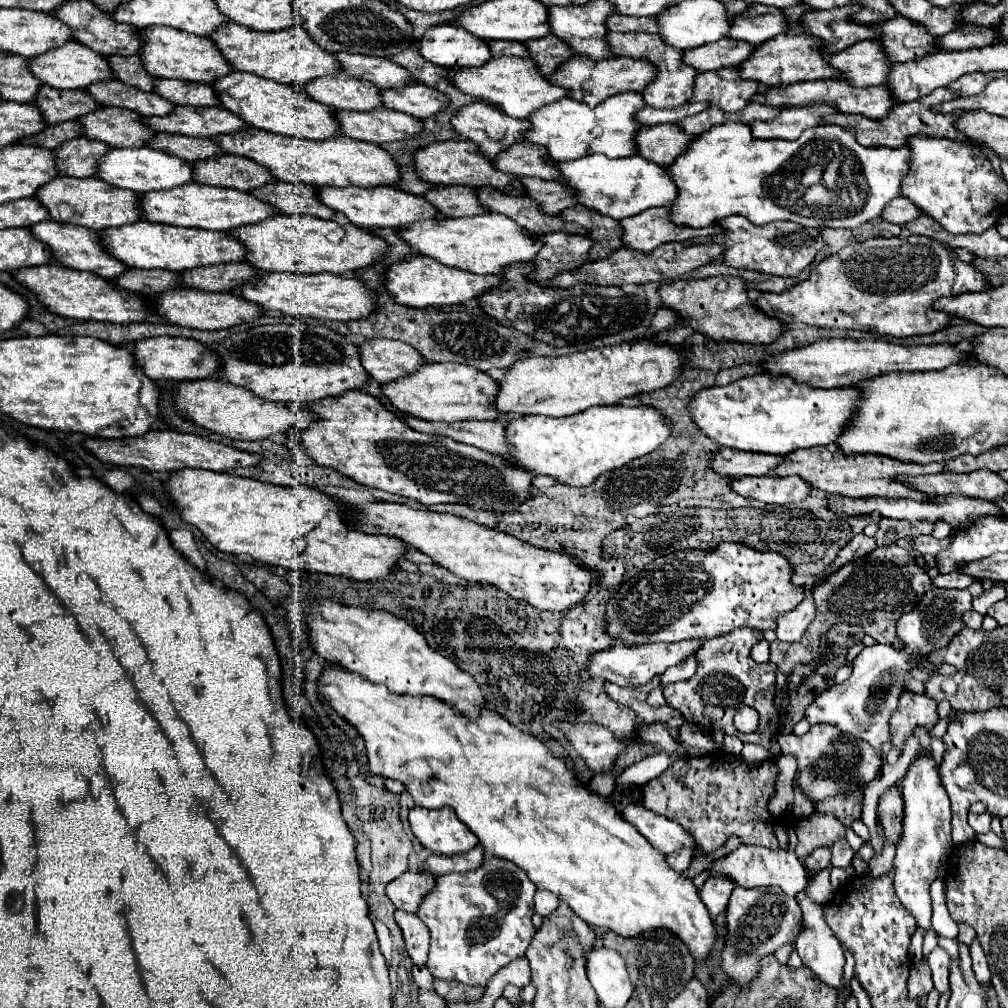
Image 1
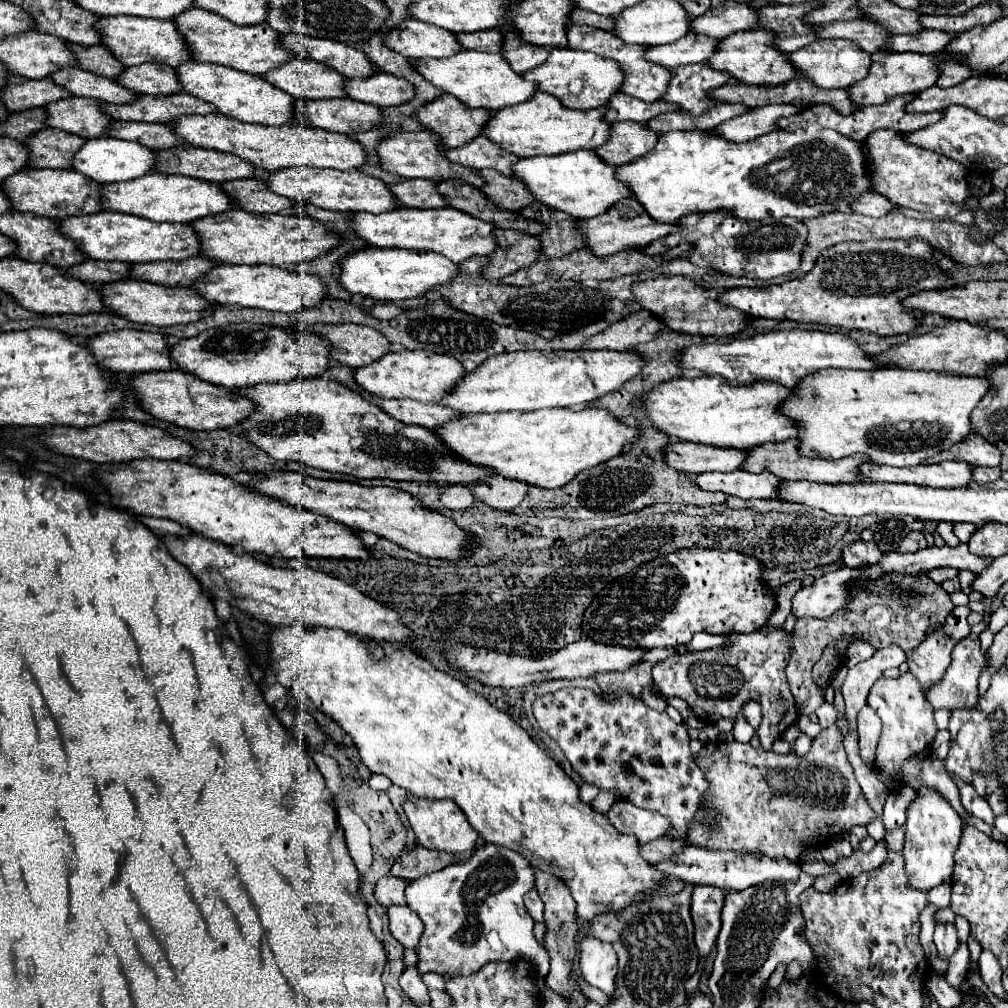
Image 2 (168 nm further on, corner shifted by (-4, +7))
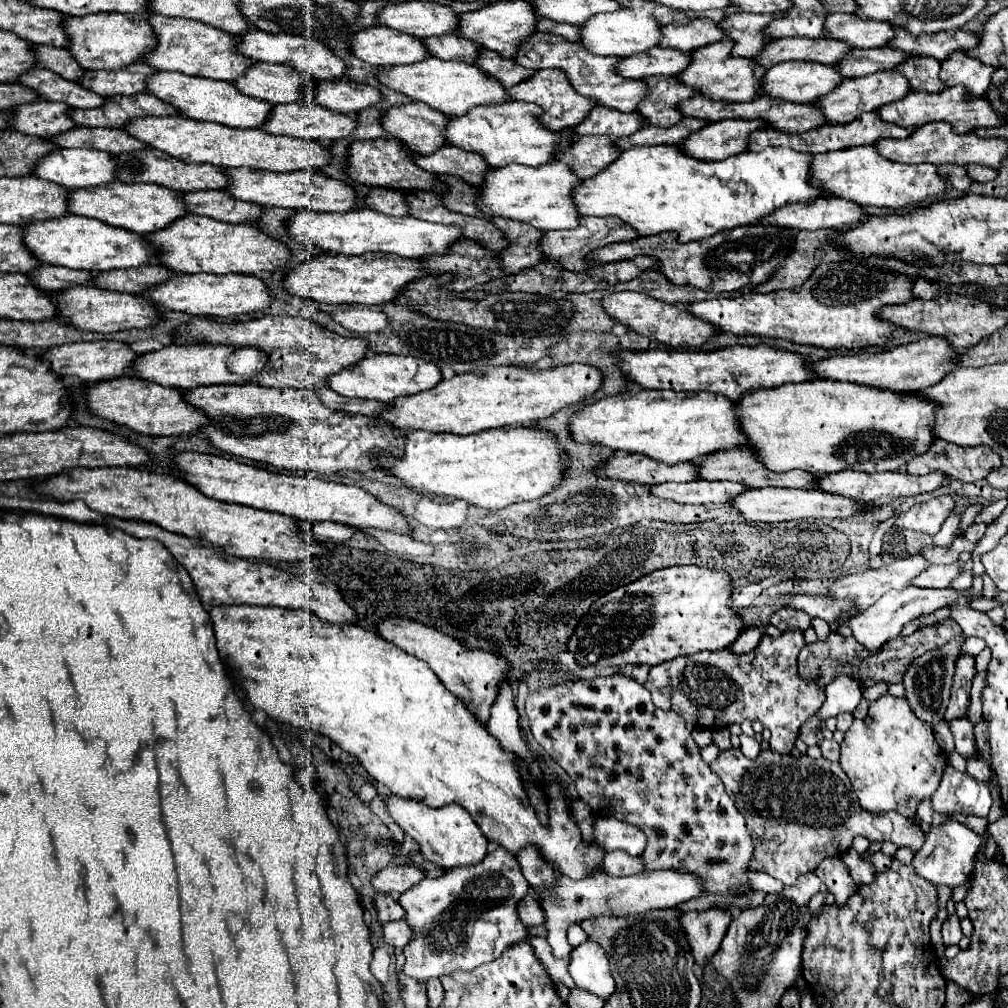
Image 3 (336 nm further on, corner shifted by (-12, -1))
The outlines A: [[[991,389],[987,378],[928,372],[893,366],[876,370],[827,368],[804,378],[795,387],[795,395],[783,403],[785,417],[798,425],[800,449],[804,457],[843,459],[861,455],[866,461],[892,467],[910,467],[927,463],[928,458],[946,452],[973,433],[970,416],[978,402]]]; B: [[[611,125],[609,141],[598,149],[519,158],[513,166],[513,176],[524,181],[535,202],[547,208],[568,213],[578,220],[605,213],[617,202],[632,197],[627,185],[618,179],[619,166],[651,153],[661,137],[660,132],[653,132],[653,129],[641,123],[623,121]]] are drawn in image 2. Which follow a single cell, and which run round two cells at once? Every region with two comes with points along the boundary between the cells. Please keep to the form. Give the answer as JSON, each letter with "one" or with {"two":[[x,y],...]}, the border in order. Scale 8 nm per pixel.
{"A":"one","B":{"two":[[595,150],[610,164],[618,166]]}}

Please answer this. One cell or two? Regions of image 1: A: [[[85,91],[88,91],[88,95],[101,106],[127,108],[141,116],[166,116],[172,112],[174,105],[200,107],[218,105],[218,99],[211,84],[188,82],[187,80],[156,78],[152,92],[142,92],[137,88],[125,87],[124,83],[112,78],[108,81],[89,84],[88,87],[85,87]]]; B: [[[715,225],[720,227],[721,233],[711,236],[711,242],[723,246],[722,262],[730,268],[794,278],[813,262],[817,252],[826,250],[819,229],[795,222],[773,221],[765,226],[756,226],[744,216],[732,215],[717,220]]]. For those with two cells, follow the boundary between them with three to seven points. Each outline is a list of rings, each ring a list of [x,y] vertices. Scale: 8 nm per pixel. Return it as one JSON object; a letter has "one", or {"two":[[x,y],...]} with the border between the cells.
{"A":{"two":[[152,93],[163,97],[174,104]]},"B":"one"}

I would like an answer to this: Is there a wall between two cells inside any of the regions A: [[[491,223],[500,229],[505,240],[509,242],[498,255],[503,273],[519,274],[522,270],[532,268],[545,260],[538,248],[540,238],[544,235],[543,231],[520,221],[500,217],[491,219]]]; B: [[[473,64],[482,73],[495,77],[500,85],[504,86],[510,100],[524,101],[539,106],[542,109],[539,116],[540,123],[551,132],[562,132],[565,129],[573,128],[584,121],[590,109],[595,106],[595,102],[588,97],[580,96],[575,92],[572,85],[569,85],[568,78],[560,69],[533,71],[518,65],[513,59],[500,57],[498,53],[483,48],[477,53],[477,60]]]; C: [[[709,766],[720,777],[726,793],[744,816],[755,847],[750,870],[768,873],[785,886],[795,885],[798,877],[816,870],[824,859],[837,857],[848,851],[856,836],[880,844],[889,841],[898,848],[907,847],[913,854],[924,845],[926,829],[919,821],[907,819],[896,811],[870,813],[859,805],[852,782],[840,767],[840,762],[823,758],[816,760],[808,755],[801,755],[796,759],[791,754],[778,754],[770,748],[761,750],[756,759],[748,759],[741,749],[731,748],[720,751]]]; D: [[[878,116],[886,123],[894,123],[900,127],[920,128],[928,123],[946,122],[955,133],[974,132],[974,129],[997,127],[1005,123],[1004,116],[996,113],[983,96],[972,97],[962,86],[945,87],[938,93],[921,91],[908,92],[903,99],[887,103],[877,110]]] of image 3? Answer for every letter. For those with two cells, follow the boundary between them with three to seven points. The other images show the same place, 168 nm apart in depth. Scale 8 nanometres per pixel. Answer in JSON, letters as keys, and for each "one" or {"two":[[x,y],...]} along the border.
{"A":"one","B":{"two":[[534,71],[524,80],[513,84],[506,90]]},"C":"one","D":"one"}

